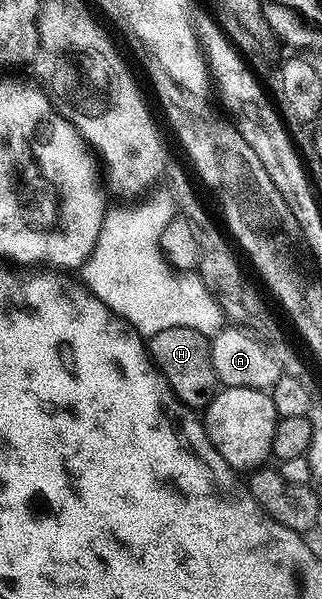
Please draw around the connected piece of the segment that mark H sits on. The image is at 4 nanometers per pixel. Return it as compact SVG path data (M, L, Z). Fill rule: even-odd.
M168 328L165 332L150 335L145 345L151 361L163 373L169 388L180 402L199 412L215 399L221 383L217 372L213 372L210 338L193 328Z

